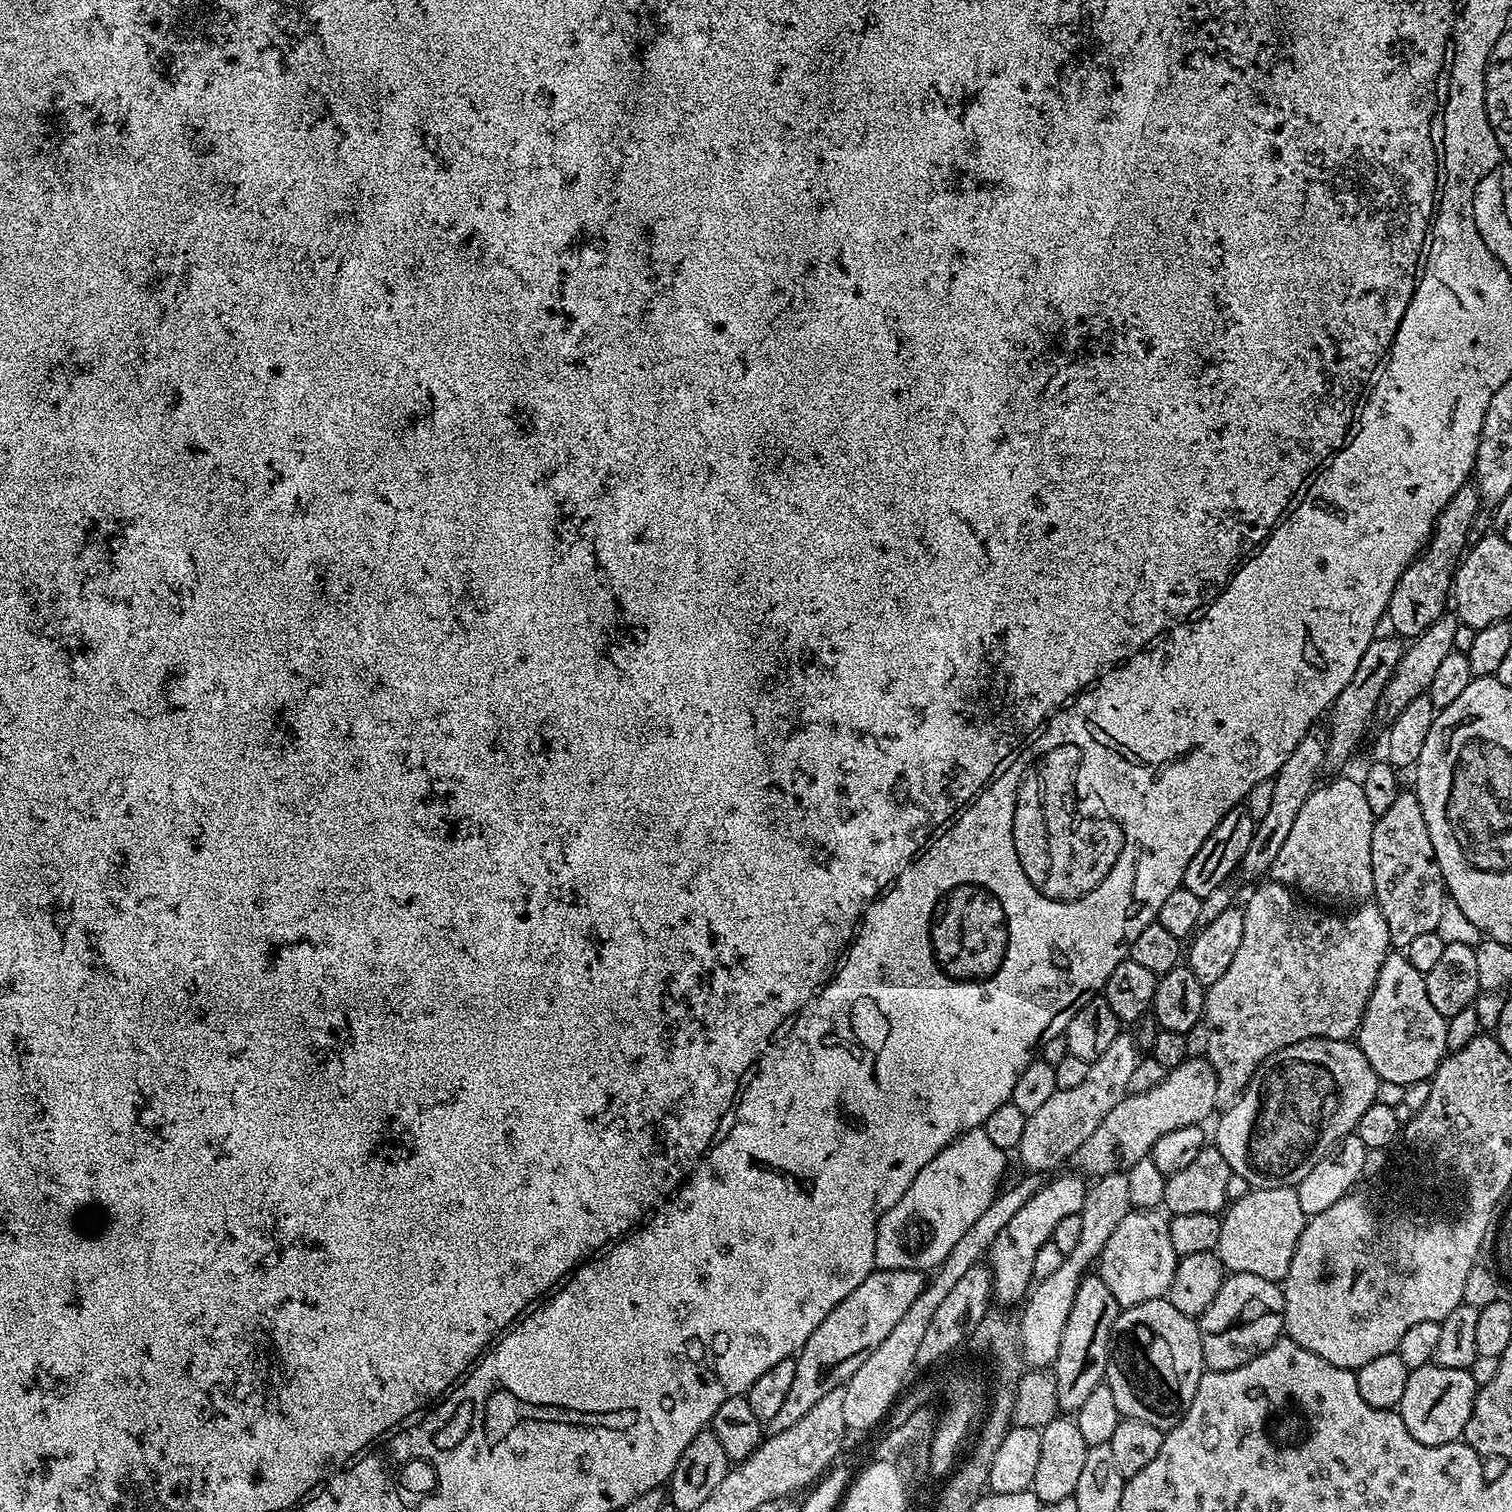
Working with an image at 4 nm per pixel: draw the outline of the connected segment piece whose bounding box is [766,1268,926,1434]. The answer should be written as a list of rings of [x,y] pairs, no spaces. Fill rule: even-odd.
[[[903,1268],[902,1270],[873,1270],[866,1278],[862,1278],[861,1284],[826,1318],[822,1318],[818,1330],[806,1338],[806,1342],[795,1357],[796,1373],[794,1383],[786,1394],[782,1407],[774,1414],[774,1418],[766,1421],[767,1431],[771,1434],[782,1434],[782,1430],[790,1430],[798,1418],[813,1408],[826,1394],[830,1394],[835,1388],[844,1388],[848,1379],[874,1354],[882,1341],[890,1335],[890,1330],[898,1326],[899,1320],[910,1310],[910,1306],[922,1294],[926,1276],[923,1271],[915,1268]]]

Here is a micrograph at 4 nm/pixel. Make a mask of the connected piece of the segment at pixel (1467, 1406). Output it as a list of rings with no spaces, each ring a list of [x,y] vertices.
[[[1434,1362],[1423,1364],[1421,1368],[1409,1371],[1398,1411],[1402,1422],[1406,1422],[1406,1430],[1410,1430],[1422,1446],[1452,1444],[1464,1435],[1466,1422],[1470,1422],[1470,1414],[1474,1410],[1477,1391],[1478,1386],[1469,1369],[1447,1368]]]

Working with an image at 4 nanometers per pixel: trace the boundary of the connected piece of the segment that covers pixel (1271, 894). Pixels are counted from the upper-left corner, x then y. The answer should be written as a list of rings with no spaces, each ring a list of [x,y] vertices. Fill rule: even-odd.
[[[1264,883],[1256,886],[1261,888],[1254,889],[1248,904],[1243,905],[1242,946],[1238,946],[1226,974],[1211,984],[1204,997],[1203,1023],[1209,1030],[1206,1059],[1216,1075],[1216,1098],[1220,1102],[1235,1100],[1260,1063],[1286,1046],[1303,1040],[1355,1037],[1382,962],[1392,948],[1386,918],[1375,902],[1361,903],[1357,912],[1345,916],[1327,916],[1296,900],[1297,893],[1289,885]]]

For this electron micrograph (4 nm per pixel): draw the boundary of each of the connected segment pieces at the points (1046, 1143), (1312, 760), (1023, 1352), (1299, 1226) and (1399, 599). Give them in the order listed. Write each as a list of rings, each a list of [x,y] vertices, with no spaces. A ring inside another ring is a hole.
[[[1122,1034],[1110,1042],[1106,1054],[1088,1065],[1085,1080],[1071,1090],[1056,1091],[1039,1110],[1028,1117],[1026,1130],[1022,1130],[1022,1142],[1018,1149],[1020,1160],[1025,1164],[1027,1171],[1032,1174],[1048,1174],[1059,1164],[1068,1164],[1072,1155],[1102,1126],[1102,1118],[1118,1106],[1128,1095],[1126,1081],[1130,1074],[1134,1074],[1134,1066],[1138,1066],[1142,1052],[1138,1047],[1135,1035]],[[1049,1171],[1049,1172],[1048,1172]]]
[[[1309,730],[1294,746],[1294,754],[1282,762],[1282,770],[1274,777],[1274,795],[1269,812],[1266,818],[1256,821],[1256,829],[1250,838],[1250,846],[1246,846],[1246,854],[1242,854],[1238,876],[1244,880],[1256,880],[1267,877],[1274,866],[1274,858],[1282,850],[1286,838],[1290,835],[1290,830],[1294,827],[1294,818],[1298,818],[1298,810],[1302,810],[1302,802],[1312,793],[1313,788],[1317,787],[1318,779],[1316,775],[1324,768],[1324,751],[1328,745],[1327,735],[1323,731]]]
[[[1115,1172],[1101,1176],[1093,1184],[1096,1185],[1093,1188],[1091,1185],[1084,1194],[1082,1210],[1079,1213],[1082,1218],[1082,1231],[1074,1250],[1070,1250],[1070,1254],[1064,1257],[1057,1272],[1050,1274],[1050,1278],[1039,1281],[1023,1301],[1024,1313],[1019,1313],[1018,1316],[1018,1352],[1029,1369],[1044,1370],[1055,1365],[1058,1346],[1062,1346],[1062,1330],[1066,1330],[1066,1318],[1070,1316],[1070,1306],[1074,1304],[1074,1294],[1078,1292],[1078,1286],[1091,1269],[1088,1267],[1091,1264],[1093,1267],[1099,1261],[1106,1241],[1110,1234],[1114,1234],[1118,1222],[1122,1222],[1122,1218],[1126,1218],[1128,1211],[1131,1211],[1130,1184],[1125,1173]]]
[[[1295,1187],[1254,1188],[1249,1190],[1246,1198],[1238,1198],[1227,1205],[1220,1222],[1222,1234],[1216,1252],[1229,1273],[1258,1274],[1258,1278],[1280,1282],[1290,1270],[1292,1255],[1305,1223]]]
[[[1472,482],[1463,484],[1454,494],[1454,498],[1446,502],[1440,517],[1432,526],[1432,535],[1429,536],[1428,543],[1398,578],[1396,589],[1390,594],[1386,614],[1394,622],[1397,637],[1420,636],[1439,616],[1445,615],[1444,603],[1449,603],[1456,569],[1460,567],[1461,559],[1469,547],[1468,535],[1472,532],[1472,519],[1479,508],[1482,508],[1480,492]]]

